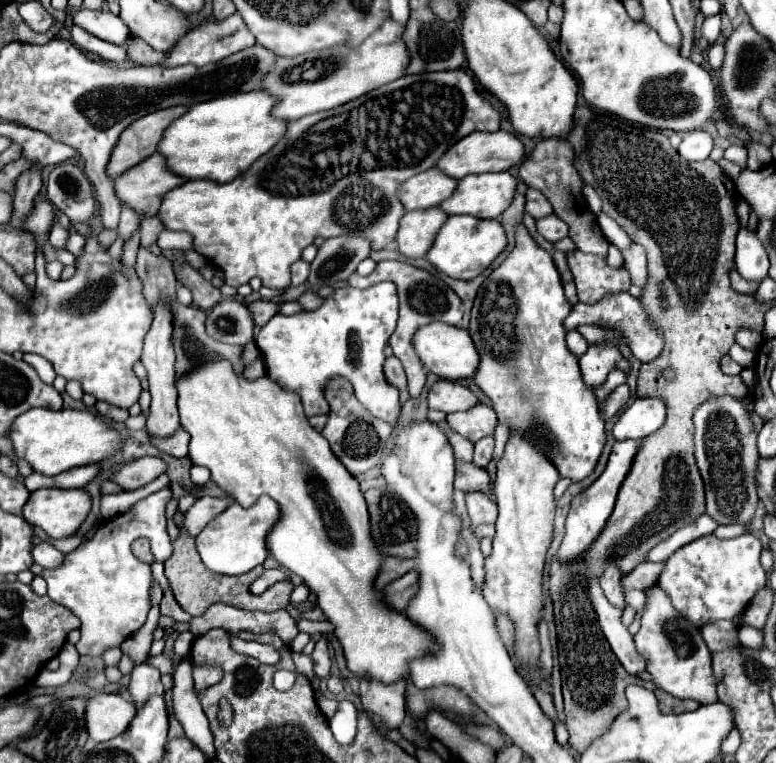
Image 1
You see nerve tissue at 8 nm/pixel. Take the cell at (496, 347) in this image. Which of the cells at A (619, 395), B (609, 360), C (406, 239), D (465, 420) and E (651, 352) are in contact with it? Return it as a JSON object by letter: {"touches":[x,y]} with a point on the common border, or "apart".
{"A":{"touches":[600,413]},"B":{"touches":[581,375]},"C":"apart","D":{"touches":[496,413]},"E":{"touches":[565,318]}}

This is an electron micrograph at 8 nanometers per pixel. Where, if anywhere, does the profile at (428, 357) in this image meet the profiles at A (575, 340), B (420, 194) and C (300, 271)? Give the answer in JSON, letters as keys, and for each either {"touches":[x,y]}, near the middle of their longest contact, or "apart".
{"A":"apart","B":"apart","C":"apart"}

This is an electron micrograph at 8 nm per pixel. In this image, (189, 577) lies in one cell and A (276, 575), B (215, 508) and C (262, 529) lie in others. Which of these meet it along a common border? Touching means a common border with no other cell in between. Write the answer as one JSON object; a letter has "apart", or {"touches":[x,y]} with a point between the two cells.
{"A":{"touches":[267,588]},"B":{"touches":[185,528]},"C":{"touches":[217,572]}}

